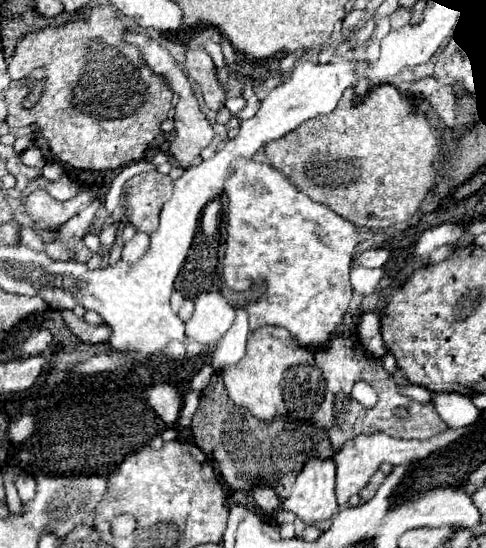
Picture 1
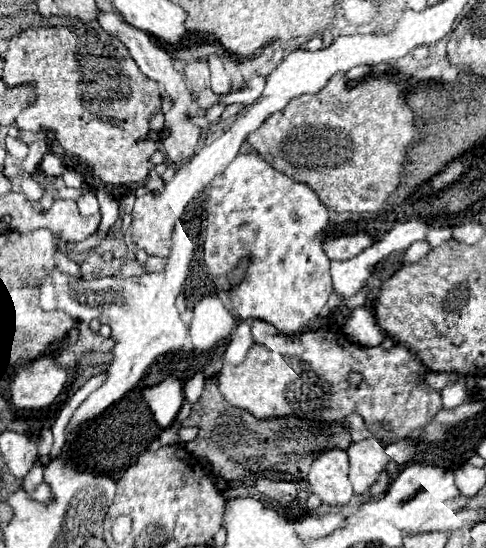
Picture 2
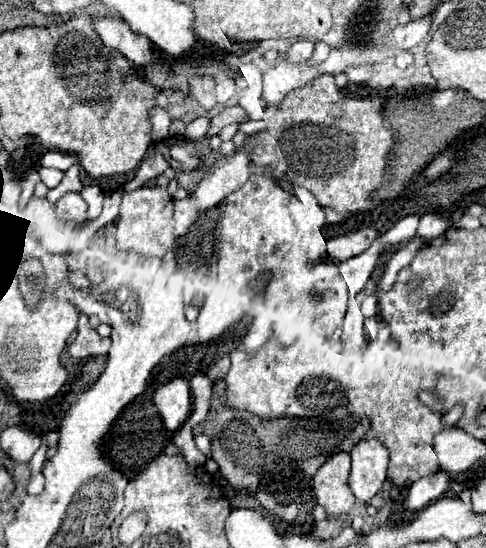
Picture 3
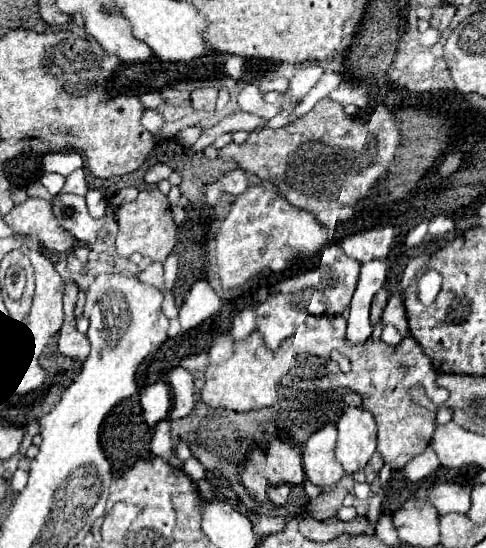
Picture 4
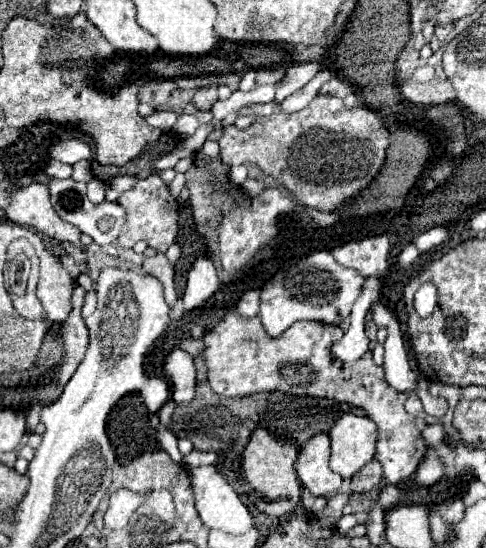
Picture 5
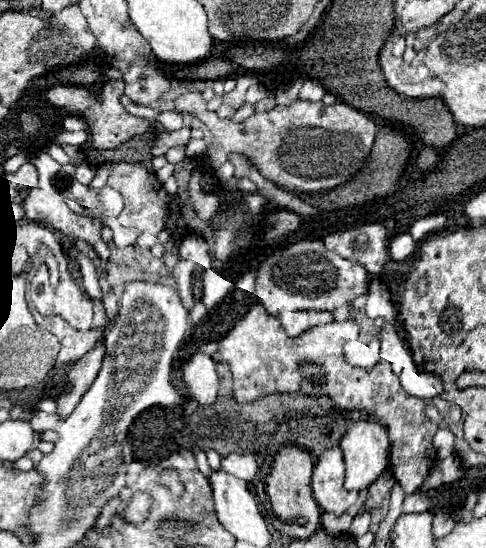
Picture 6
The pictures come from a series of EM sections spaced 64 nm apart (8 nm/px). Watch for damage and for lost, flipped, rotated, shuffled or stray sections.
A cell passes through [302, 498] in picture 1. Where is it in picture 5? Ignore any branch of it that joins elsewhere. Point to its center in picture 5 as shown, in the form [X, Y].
[313, 461]

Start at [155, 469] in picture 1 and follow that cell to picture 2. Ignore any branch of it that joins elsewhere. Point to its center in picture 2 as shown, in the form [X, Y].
[170, 506]

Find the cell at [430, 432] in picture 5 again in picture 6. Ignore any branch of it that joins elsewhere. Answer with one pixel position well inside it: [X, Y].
[445, 442]

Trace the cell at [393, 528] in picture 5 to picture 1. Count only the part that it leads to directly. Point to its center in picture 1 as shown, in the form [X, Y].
[423, 543]

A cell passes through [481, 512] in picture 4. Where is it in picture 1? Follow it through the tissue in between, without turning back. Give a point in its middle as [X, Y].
[485, 498]

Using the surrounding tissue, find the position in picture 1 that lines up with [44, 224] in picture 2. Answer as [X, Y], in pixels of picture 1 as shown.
[17, 212]

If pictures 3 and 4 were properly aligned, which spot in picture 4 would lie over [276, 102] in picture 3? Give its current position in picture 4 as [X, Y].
[287, 125]

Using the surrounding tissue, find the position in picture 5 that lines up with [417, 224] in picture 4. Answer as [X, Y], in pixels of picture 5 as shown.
[414, 235]

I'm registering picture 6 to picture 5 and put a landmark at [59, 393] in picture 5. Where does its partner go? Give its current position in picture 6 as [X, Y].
[74, 403]

